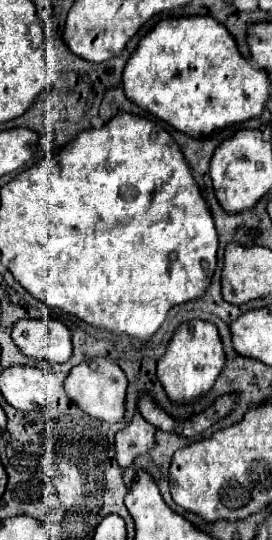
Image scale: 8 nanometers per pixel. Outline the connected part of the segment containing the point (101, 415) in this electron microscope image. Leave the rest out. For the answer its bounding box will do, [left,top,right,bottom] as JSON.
[64,358,128,422]

